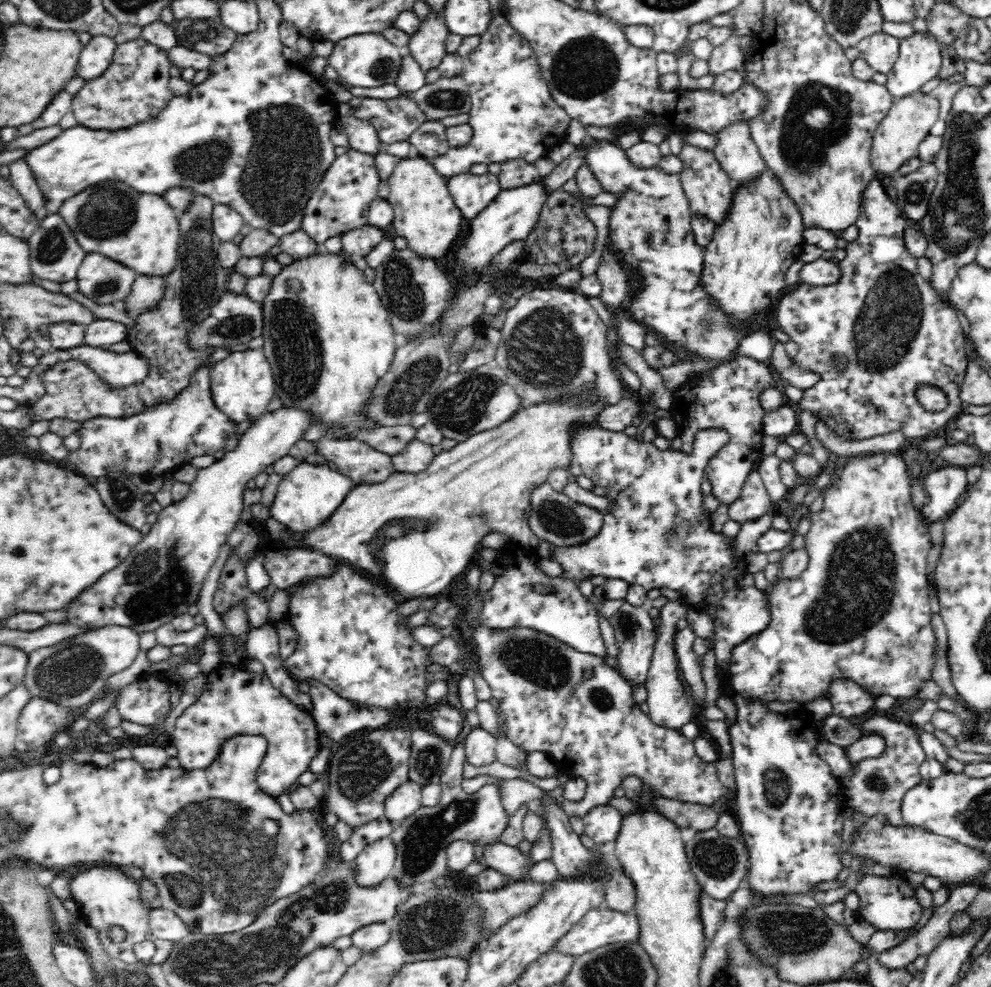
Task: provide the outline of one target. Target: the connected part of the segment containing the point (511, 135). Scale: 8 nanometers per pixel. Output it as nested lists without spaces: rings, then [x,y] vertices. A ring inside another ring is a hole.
[[[504,14],[492,19],[488,30],[480,37],[479,45],[463,57],[460,74],[469,89],[471,108],[467,114],[470,116],[468,125],[472,128],[473,138],[464,147],[451,148],[442,156],[430,159],[420,156],[423,160],[429,160],[432,167],[442,176],[450,177],[460,172],[469,172],[476,164],[506,164],[518,162],[520,159],[535,163],[539,158],[549,156],[555,146],[564,142],[571,123],[570,115],[552,99],[551,90],[548,89],[547,81],[544,79],[536,52],[529,41],[512,28]]]

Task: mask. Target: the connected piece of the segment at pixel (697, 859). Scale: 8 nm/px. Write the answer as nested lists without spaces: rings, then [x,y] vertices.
[[[714,827],[696,831],[694,838],[688,840],[684,850],[688,857],[690,870],[695,874],[696,883],[708,896],[716,900],[725,900],[736,892],[749,875],[750,859],[748,849],[741,837],[726,838],[722,836]]]

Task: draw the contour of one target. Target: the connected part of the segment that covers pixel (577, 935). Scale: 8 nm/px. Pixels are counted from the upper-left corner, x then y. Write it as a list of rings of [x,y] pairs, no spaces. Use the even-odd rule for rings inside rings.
[[[601,908],[589,910],[558,943],[555,950],[574,957],[616,942],[639,940],[640,923],[634,911]]]

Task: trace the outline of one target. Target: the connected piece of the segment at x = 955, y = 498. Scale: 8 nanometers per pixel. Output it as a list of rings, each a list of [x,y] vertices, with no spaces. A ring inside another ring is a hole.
[[[949,464],[922,475],[921,479],[930,501],[920,511],[928,522],[946,520],[958,508],[970,486],[966,468]]]

